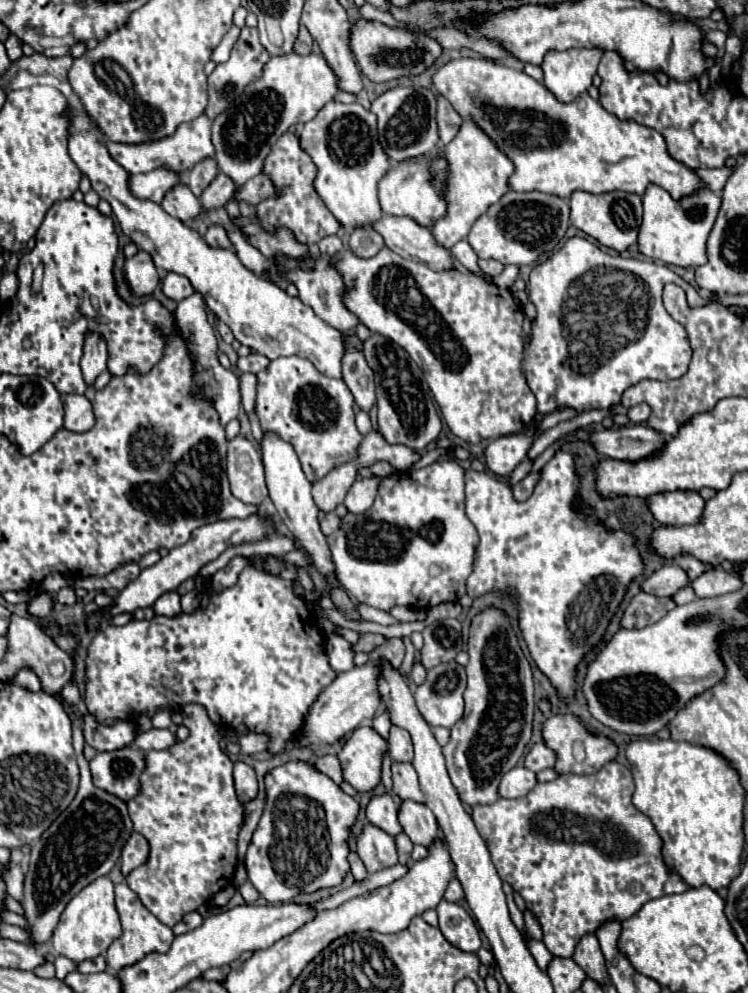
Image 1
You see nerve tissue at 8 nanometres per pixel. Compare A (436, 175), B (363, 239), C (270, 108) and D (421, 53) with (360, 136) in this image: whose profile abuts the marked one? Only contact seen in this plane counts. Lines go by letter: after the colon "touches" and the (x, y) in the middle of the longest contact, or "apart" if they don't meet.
A: touches (377, 188)
B: touches (358, 227)
C: touches (316, 114)
D: apart

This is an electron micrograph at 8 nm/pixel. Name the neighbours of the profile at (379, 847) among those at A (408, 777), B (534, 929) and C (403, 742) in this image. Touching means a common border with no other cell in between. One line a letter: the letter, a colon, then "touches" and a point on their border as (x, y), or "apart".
A: apart
B: apart
C: apart

